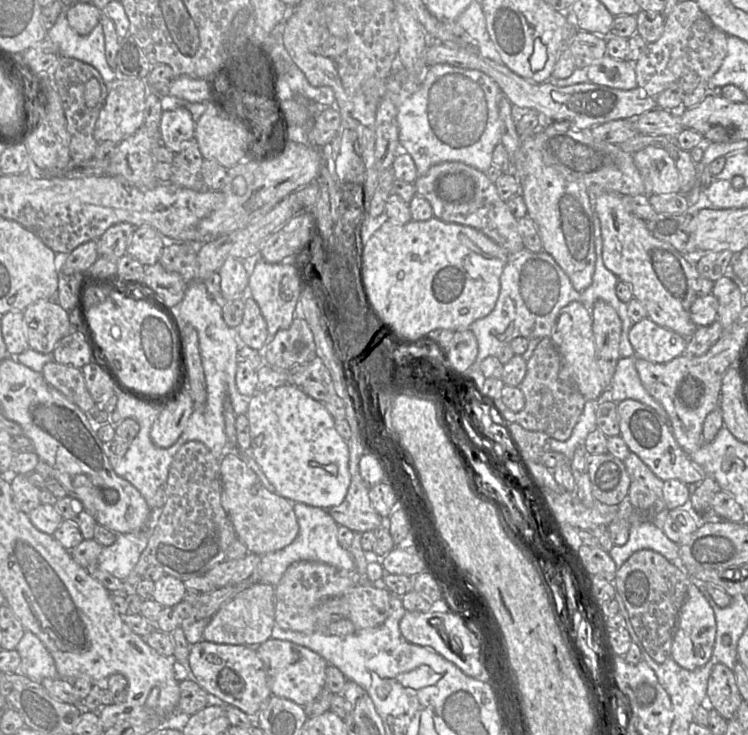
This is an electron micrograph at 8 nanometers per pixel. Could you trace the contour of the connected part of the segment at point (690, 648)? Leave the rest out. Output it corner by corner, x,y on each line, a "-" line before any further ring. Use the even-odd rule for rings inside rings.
693,583
687,589
675,626
670,656
684,669
695,670
711,658
716,637
716,620
712,607
701,590

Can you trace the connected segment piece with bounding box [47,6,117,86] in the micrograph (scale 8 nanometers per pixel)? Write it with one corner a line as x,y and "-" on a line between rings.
63,6
55,24
47,30
47,38
59,48
61,57
75,58
96,68
107,86
117,76
106,61
102,24
99,21
88,35
81,36
70,27
67,8

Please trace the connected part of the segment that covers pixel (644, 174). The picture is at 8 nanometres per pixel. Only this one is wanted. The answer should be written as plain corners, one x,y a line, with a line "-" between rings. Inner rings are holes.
648,145
633,154
647,195
680,193
680,176
669,153
657,145

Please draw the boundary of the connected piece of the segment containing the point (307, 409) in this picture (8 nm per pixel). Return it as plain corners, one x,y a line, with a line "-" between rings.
284,385
255,393
250,398
246,416
249,421
250,448
244,454
253,457
280,497
324,510
343,502
350,485
347,442
335,430
334,419
321,402
307,396
301,388

